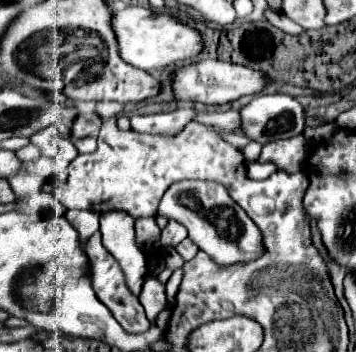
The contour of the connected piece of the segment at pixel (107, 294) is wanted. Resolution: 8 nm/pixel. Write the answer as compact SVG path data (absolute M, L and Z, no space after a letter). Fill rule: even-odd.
M94 233L86 245L84 251L88 255L88 263L90 263L90 281L92 281L92 289L96 293L96 297L110 309L110 313L114 315L114 319L122 325L122 329L126 333L144 333L150 327L150 321L146 319L144 307L140 305L138 297L130 291L126 291L126 281L124 281L124 273L122 269L118 269L118 263L114 261L114 257L110 257L110 253L106 253L106 249L102 247L100 241L100 233Z

